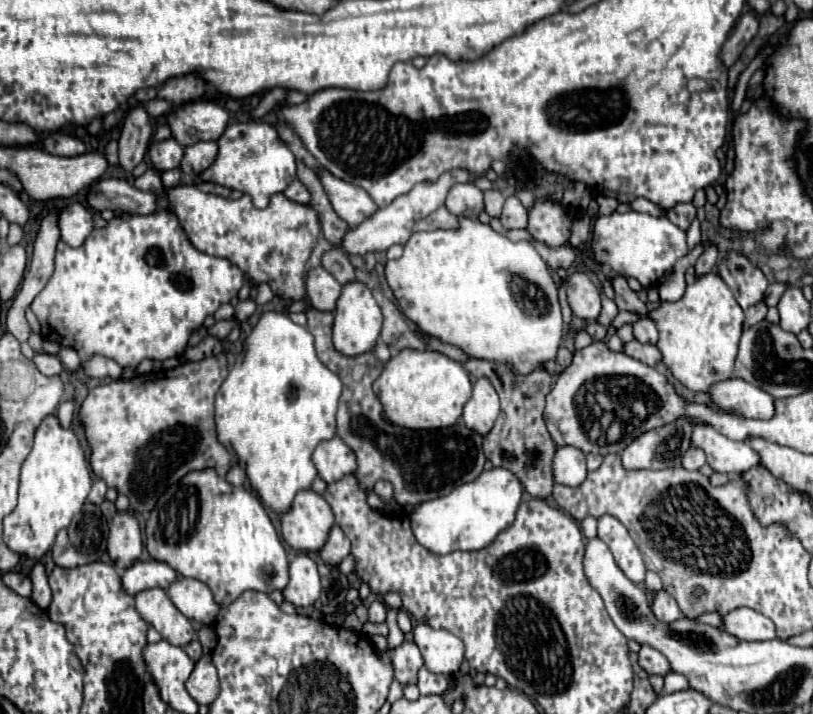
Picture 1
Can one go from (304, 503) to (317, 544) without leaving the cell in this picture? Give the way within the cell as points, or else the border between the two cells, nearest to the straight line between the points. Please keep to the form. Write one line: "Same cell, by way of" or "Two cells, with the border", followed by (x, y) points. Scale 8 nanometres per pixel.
Same cell, by way of (315, 518)

